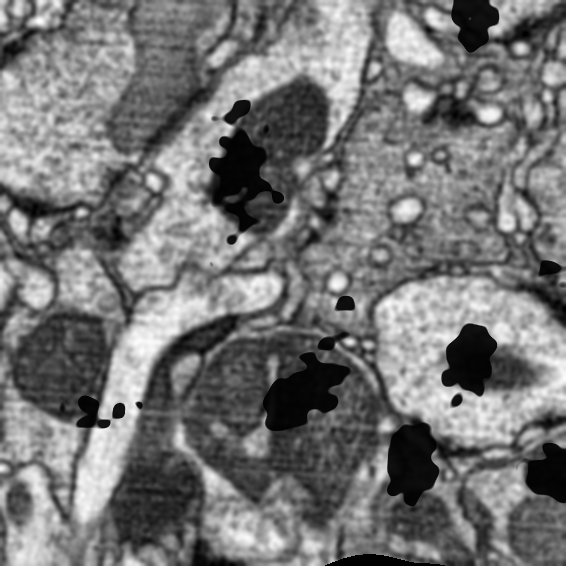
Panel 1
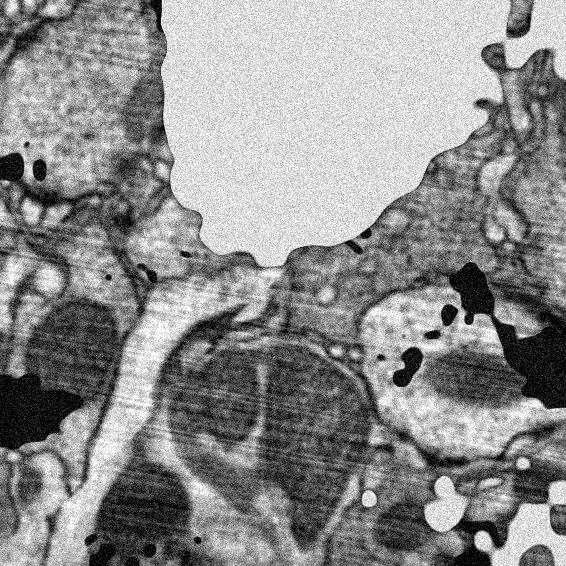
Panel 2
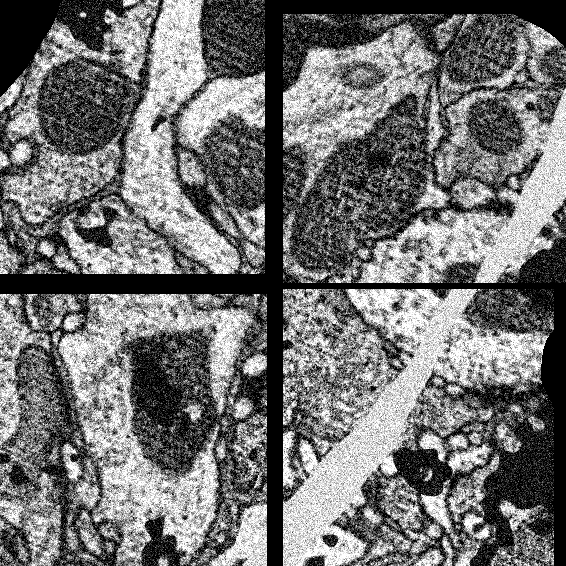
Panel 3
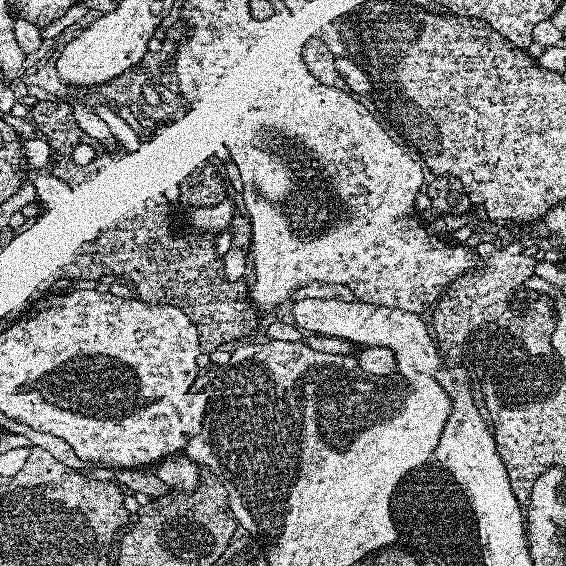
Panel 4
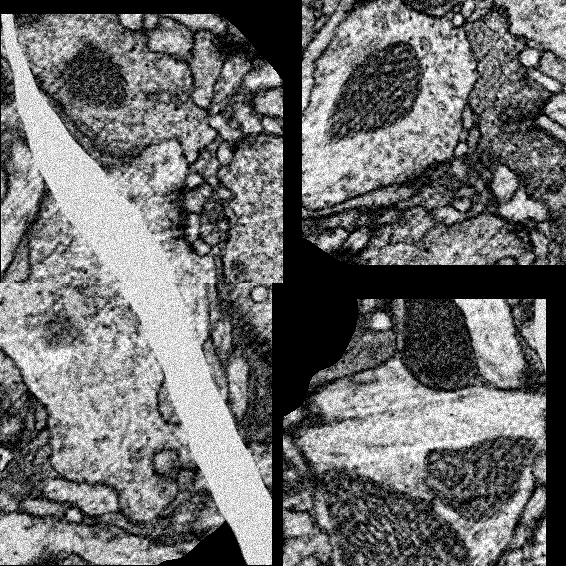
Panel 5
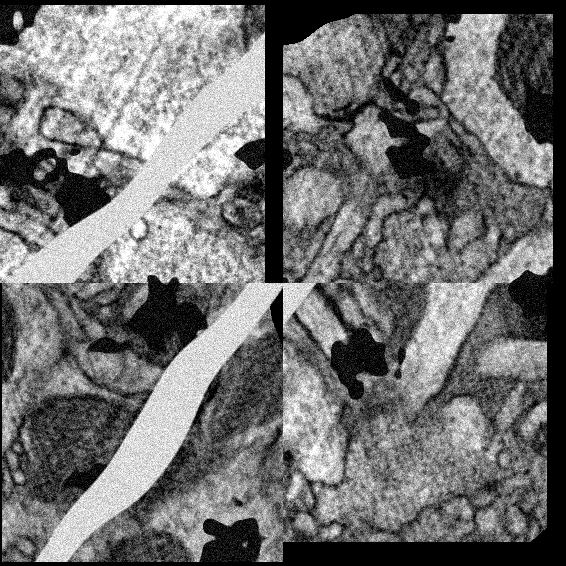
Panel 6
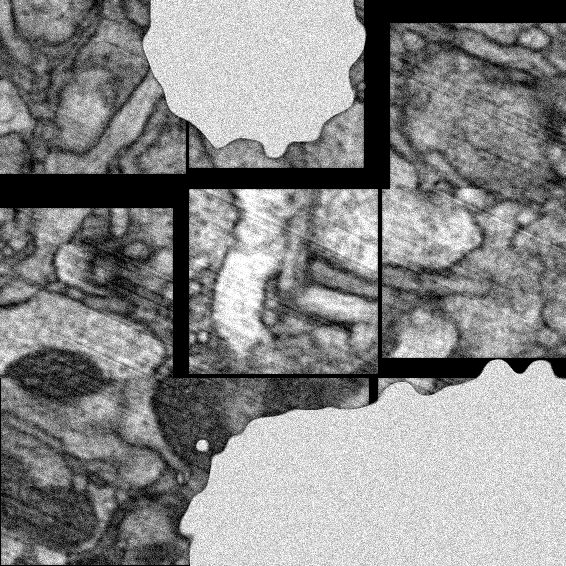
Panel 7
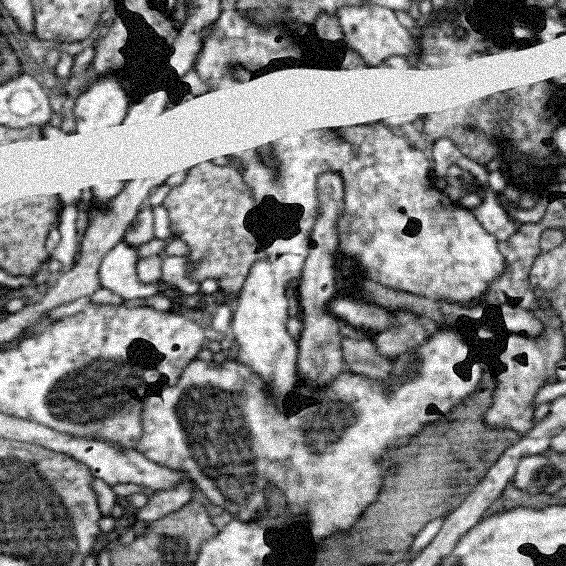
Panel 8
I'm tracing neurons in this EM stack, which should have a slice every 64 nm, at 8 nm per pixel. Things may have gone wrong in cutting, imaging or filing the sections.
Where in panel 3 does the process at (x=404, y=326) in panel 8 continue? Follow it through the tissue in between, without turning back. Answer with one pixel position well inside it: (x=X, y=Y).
(x=192, y=174)

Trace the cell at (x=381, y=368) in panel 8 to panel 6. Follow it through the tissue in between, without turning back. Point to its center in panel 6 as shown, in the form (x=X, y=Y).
(x=350, y=309)

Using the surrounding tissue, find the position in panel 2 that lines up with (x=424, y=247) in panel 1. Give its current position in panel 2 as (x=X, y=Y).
(x=412, y=258)

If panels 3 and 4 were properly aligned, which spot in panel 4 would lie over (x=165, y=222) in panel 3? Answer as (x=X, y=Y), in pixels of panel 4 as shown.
(x=372, y=313)

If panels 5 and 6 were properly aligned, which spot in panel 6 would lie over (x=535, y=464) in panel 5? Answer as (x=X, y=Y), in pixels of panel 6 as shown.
(x=382, y=330)

